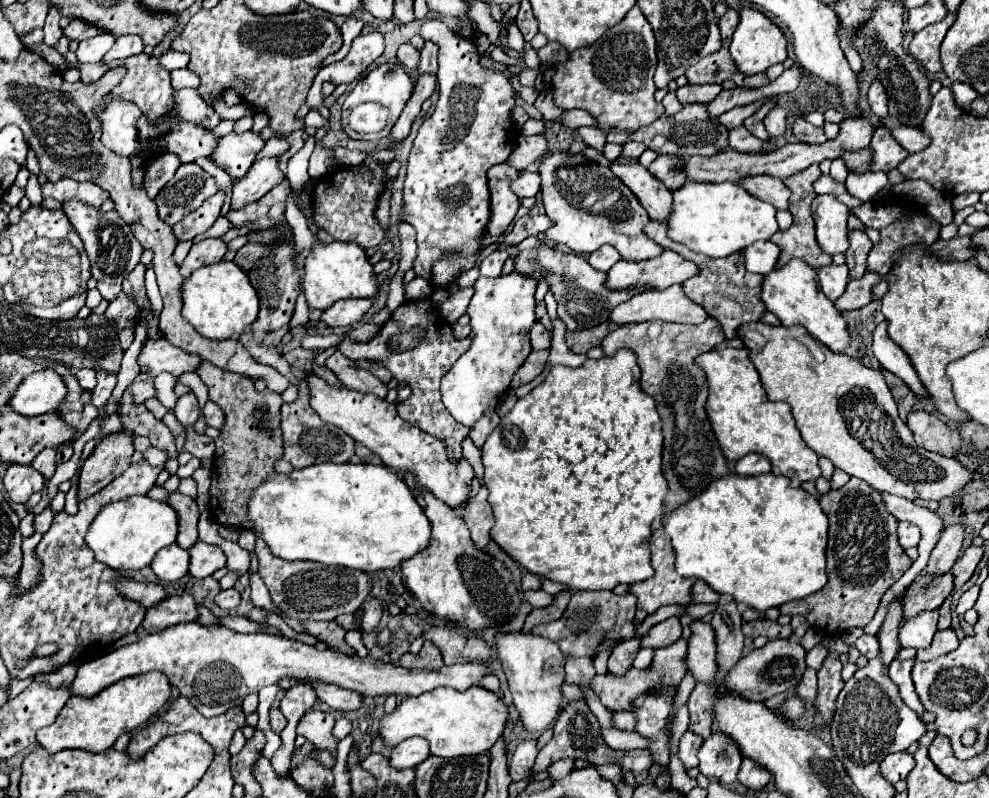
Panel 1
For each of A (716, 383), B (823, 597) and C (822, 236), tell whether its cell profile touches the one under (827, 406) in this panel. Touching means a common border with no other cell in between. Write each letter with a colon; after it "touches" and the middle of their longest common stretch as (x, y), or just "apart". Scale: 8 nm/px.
A: touches (781, 401)
B: touches (867, 483)
C: apart

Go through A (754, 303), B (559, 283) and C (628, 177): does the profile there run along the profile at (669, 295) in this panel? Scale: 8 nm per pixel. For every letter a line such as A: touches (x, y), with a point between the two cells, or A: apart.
A: touches (694, 301)
B: touches (620, 303)
C: apart

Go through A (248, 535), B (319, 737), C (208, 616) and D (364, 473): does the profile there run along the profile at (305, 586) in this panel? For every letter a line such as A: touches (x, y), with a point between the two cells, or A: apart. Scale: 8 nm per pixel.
A: touches (255, 542)
B: apart
C: apart
D: touches (307, 559)

